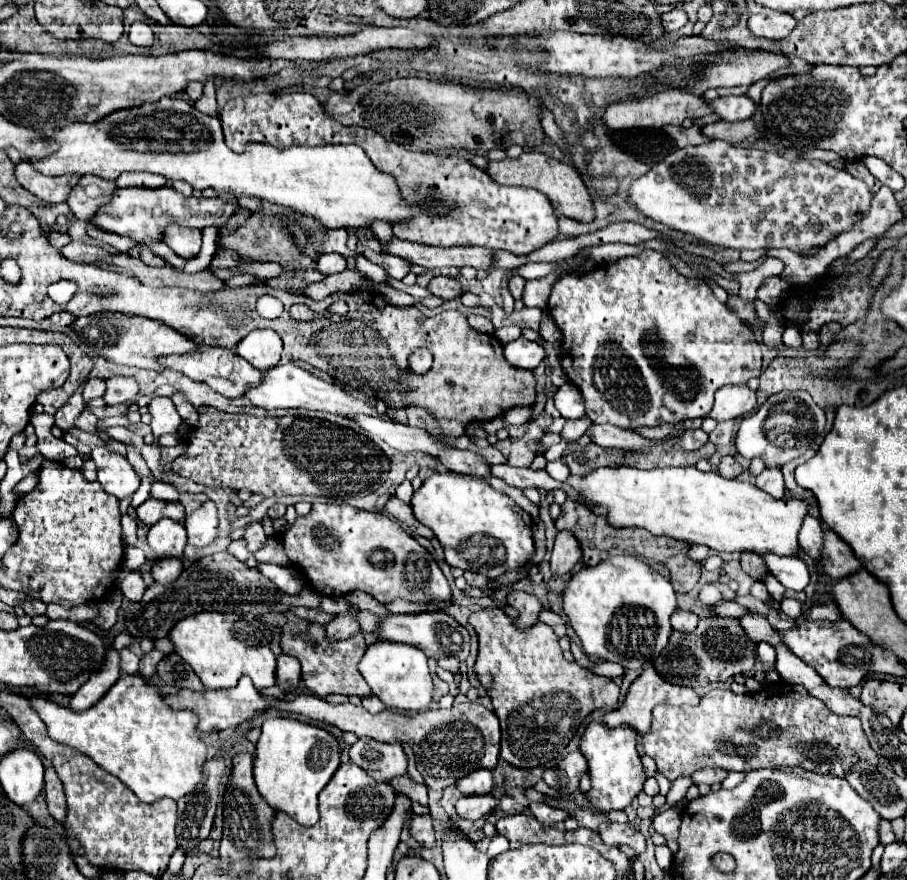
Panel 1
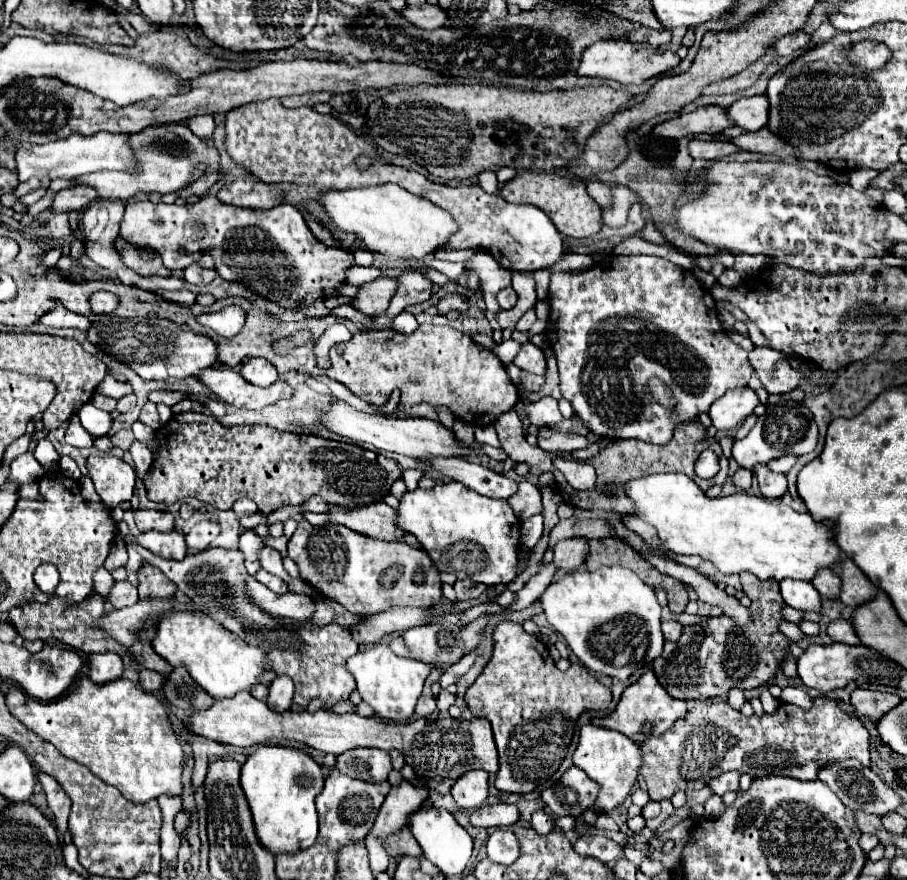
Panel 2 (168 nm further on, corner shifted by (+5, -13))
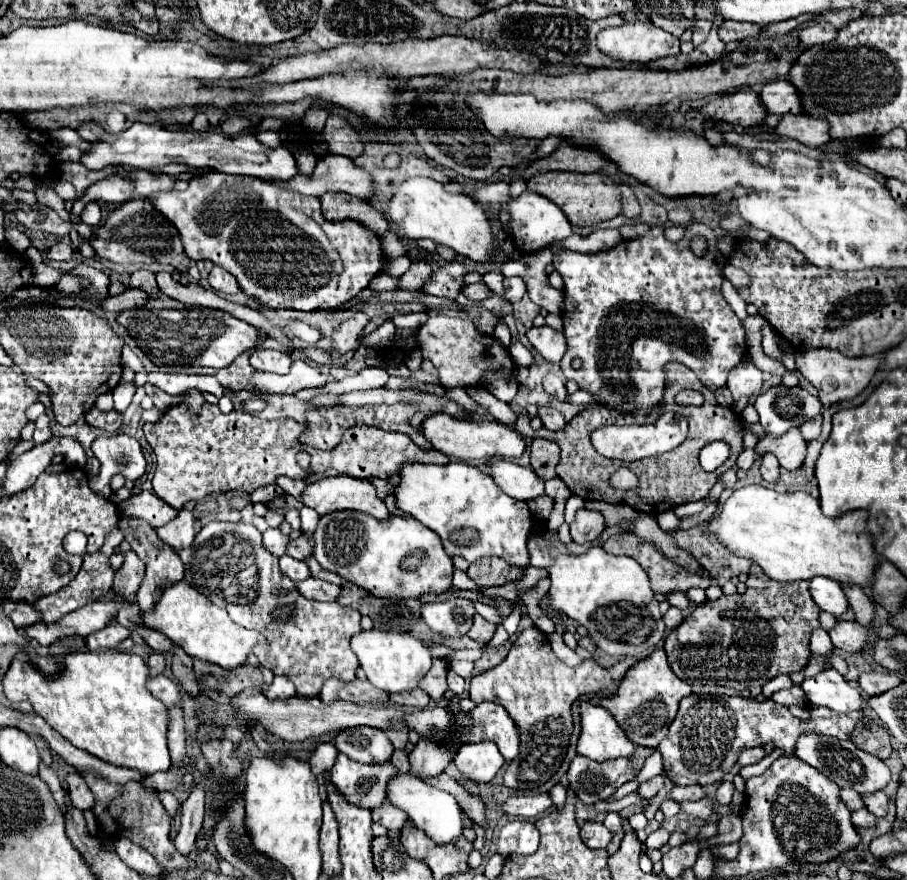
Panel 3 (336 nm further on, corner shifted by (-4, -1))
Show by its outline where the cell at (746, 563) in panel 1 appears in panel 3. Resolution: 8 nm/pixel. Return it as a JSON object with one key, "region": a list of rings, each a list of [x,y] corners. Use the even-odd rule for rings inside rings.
{"region":[[[763,571],[761,577],[749,575],[749,589],[745,595],[721,595],[715,601],[705,601],[695,607],[695,611],[683,619],[679,627],[675,627],[667,639],[665,639],[665,653],[669,659],[671,669],[677,673],[679,679],[683,679],[689,685],[725,685],[739,691],[753,691],[757,687],[763,687],[773,677],[785,673],[797,673],[801,671],[809,659],[809,639],[815,629],[819,629],[819,607],[813,603],[809,595],[809,583],[797,581],[797,583],[777,583],[769,579]]]}

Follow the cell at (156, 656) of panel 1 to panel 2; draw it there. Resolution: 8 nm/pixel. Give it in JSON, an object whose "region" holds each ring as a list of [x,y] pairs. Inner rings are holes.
{"region":[[[144,669],[144,671],[140,671],[140,687],[144,689],[144,691],[158,691],[160,687],[162,687],[162,683],[164,683],[164,677],[160,675],[160,673],[156,673],[156,671],[150,671],[150,669]]]}

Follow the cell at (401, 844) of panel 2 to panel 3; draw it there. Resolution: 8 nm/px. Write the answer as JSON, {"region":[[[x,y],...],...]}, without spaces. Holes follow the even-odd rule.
{"region":[[[387,801],[381,807],[375,807],[371,811],[371,817],[373,817],[375,823],[381,823],[387,831],[393,831],[393,833],[401,831],[401,827],[407,823],[407,813],[397,809],[397,807],[393,807]]]}

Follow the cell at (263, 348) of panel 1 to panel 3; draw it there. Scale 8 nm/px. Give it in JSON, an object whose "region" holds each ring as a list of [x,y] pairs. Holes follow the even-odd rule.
{"region":[[[255,349],[249,357],[249,363],[257,371],[269,371],[269,373],[289,373],[291,367],[291,355],[283,351],[273,351],[273,349]]]}

